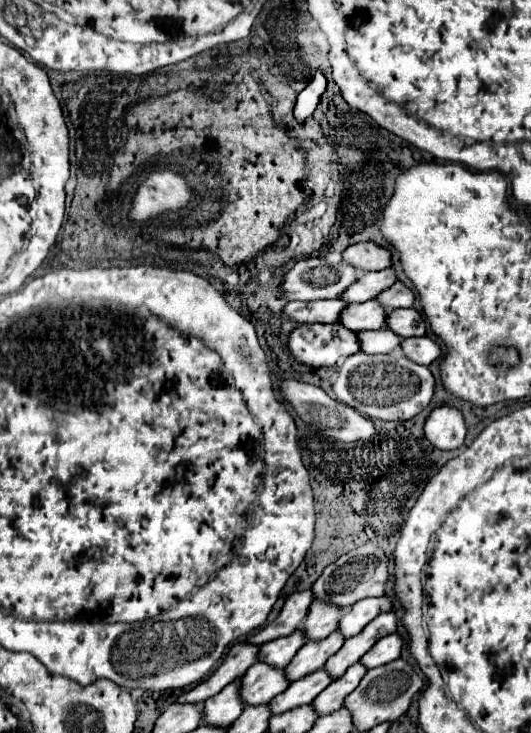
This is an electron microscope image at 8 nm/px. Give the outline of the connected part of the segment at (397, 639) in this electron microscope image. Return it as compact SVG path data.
M393 633L393 635L387 635L383 639L379 639L379 643L375 643L363 657L361 661L373 669L373 667L379 667L379 665L385 665L385 663L391 663L395 659L399 659L401 651L405 647L405 641L399 633Z

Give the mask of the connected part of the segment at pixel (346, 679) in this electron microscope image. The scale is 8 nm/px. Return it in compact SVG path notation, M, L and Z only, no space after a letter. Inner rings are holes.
M357 661L355 665L351 665L351 667L345 671L343 677L339 677L337 681L333 681L333 683L321 693L321 697L313 701L313 707L317 709L317 713L319 713L319 715L327 715L327 713L343 707L345 697L347 697L351 691L357 689L357 685L359 685L359 681L363 679L365 673L367 673L367 667L365 667L361 661Z

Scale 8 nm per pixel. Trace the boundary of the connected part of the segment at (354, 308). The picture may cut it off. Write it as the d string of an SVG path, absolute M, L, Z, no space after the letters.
M375 299L359 305L353 303L347 305L339 323L351 331L375 331L387 327L387 311Z

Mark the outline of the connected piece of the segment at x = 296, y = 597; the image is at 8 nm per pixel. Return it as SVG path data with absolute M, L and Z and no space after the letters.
M313 589L291 593L287 597L279 617L273 623L269 623L263 631L255 633L249 641L257 641L257 645L261 645L261 643L267 643L267 641L273 641L277 637L285 637L285 635L293 633L303 623L303 619L307 617L309 605L313 603L313 599L315 599Z

